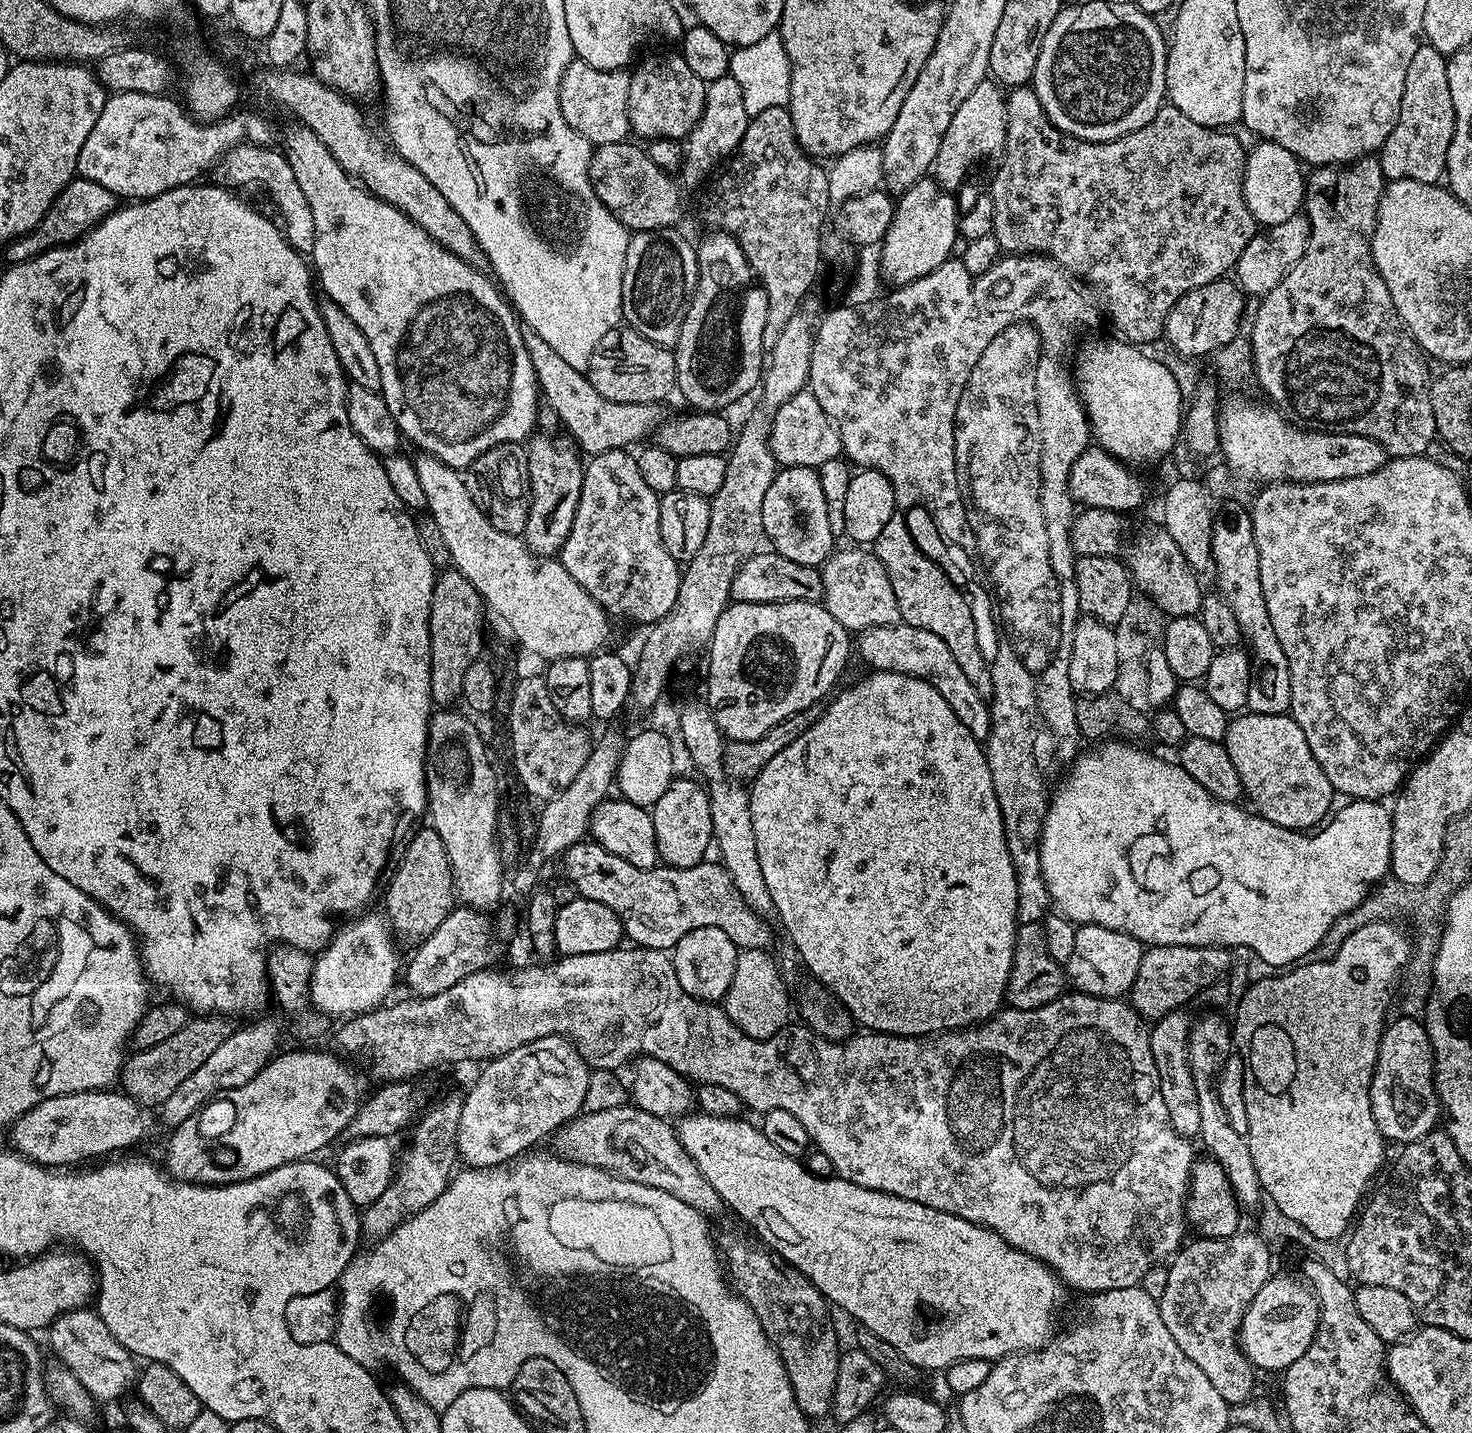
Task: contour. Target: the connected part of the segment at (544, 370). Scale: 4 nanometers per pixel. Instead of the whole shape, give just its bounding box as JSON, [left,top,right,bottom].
[524,328,665,453]

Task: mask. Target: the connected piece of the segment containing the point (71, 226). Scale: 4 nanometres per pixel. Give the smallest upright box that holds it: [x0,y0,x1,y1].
[3,178,118,265]

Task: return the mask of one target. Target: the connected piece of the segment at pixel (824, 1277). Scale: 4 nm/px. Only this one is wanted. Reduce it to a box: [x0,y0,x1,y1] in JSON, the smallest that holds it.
[674,1114,1066,1370]

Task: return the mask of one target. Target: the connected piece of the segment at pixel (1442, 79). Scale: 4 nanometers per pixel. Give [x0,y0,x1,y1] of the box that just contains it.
[1378,43,1456,183]

